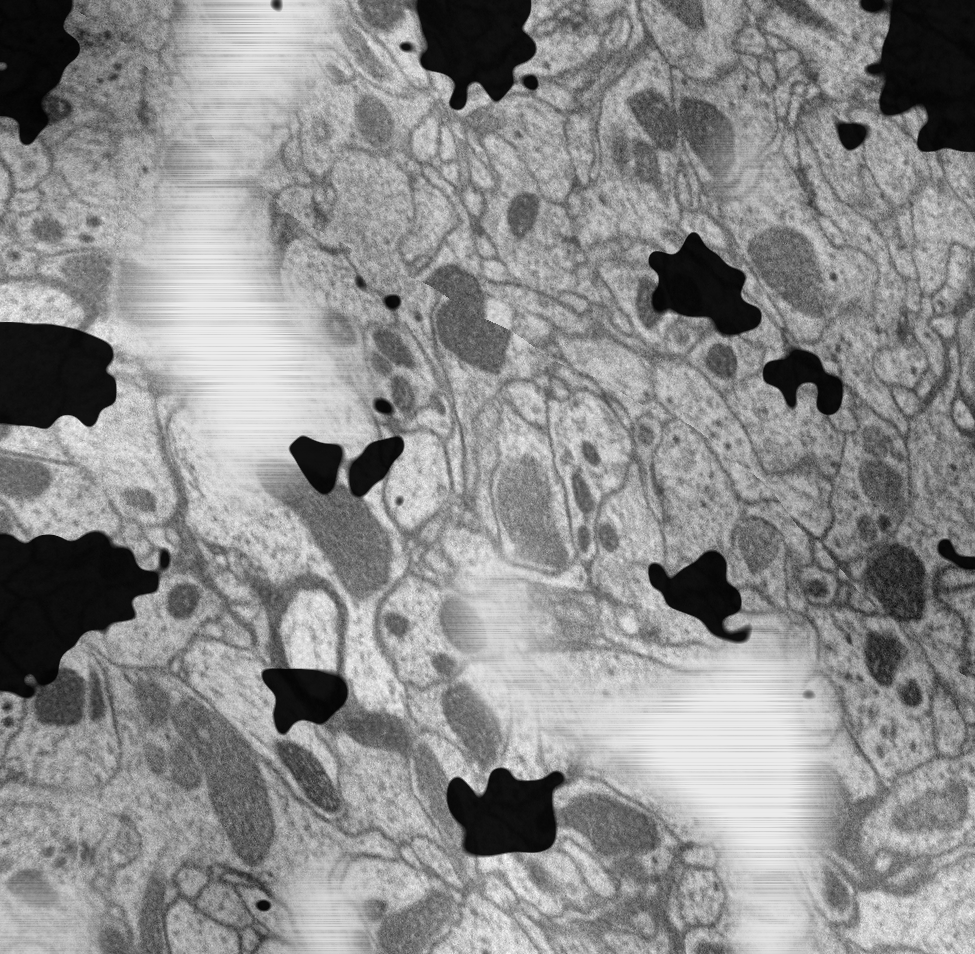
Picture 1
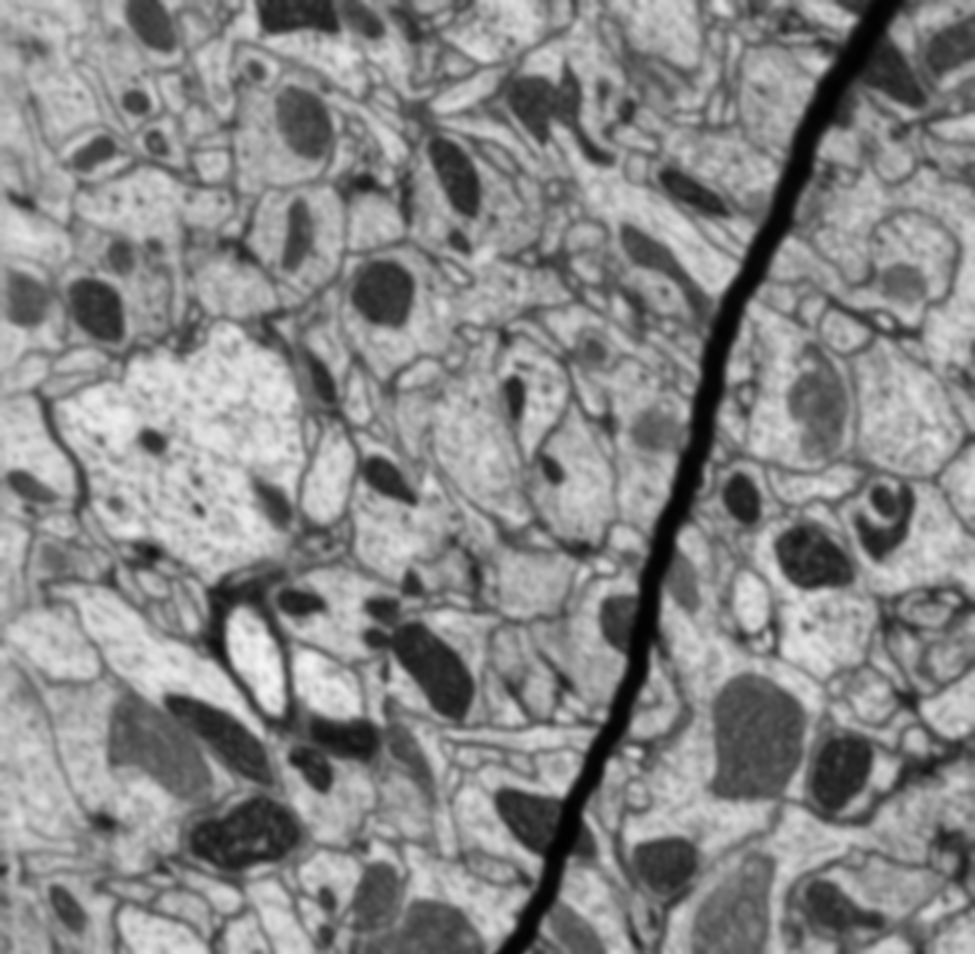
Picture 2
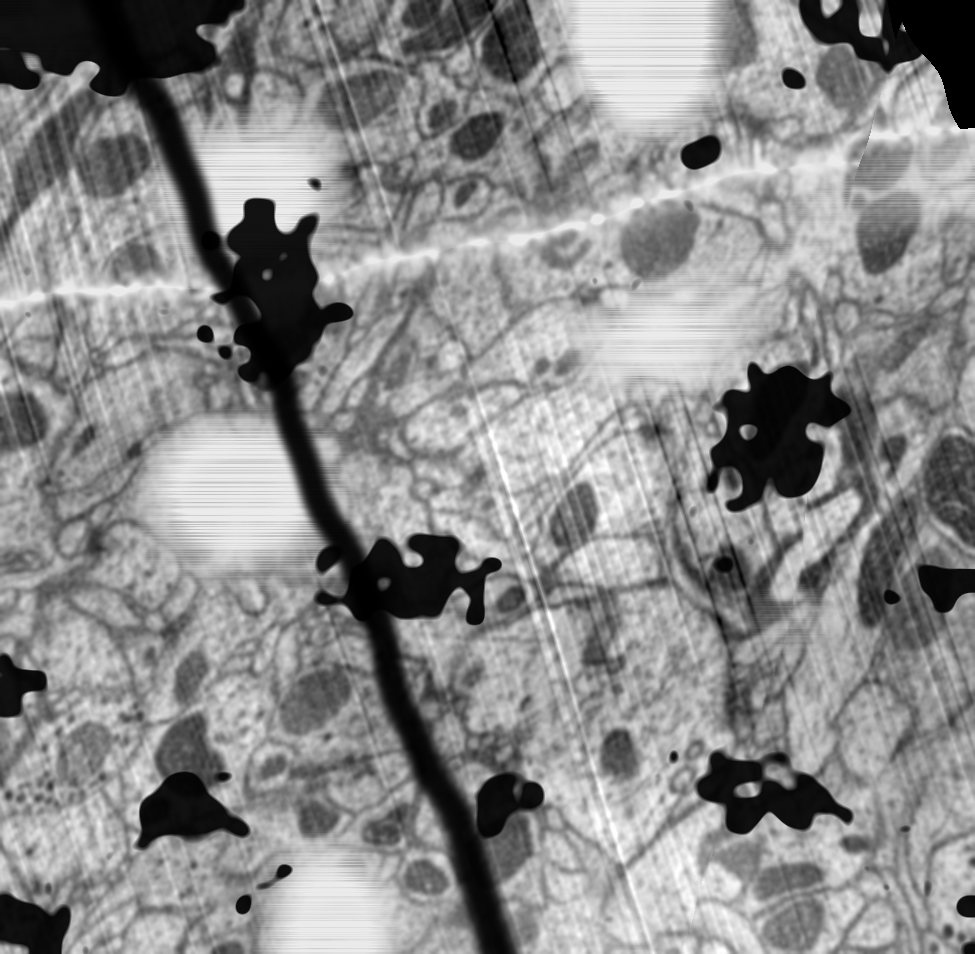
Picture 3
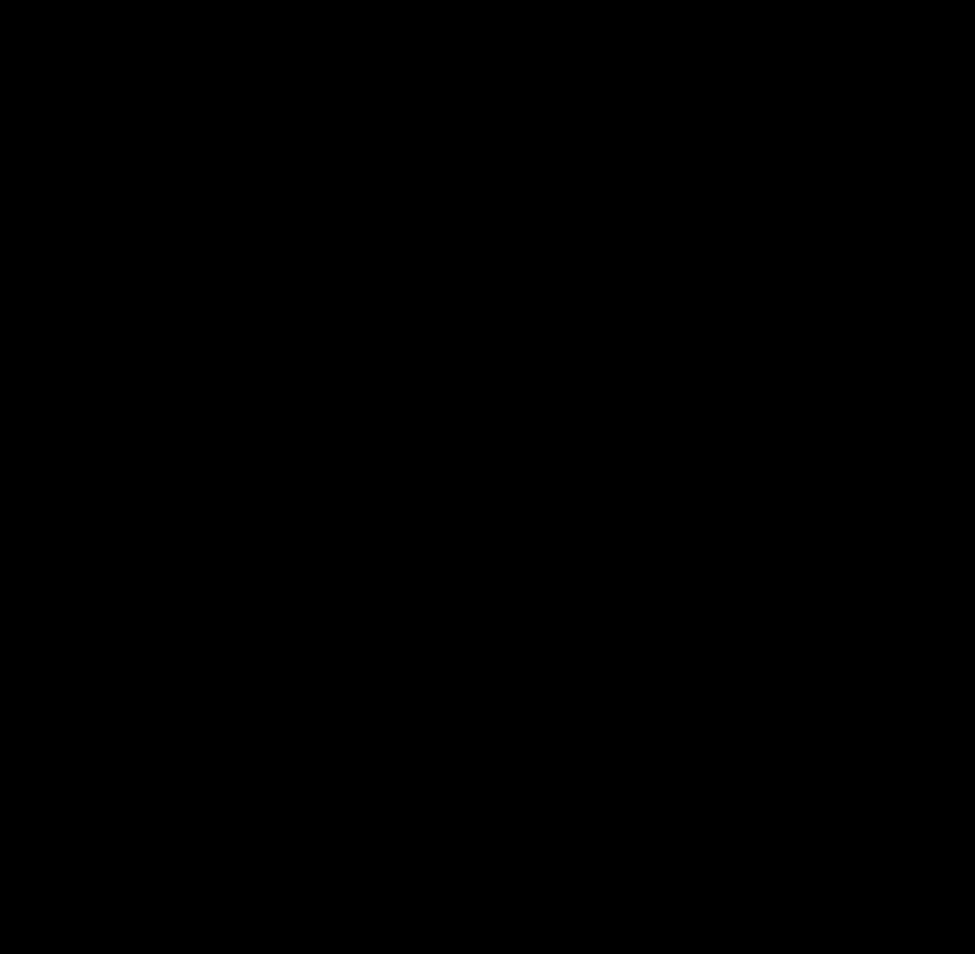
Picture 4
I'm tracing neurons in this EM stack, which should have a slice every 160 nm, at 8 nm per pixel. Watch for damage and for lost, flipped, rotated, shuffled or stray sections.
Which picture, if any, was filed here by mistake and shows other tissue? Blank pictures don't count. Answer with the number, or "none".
none

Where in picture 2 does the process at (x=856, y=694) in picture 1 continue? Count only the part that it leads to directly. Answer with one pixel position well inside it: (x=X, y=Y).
(x=823, y=609)

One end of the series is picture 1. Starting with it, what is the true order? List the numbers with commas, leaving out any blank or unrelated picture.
1, 2, 3

